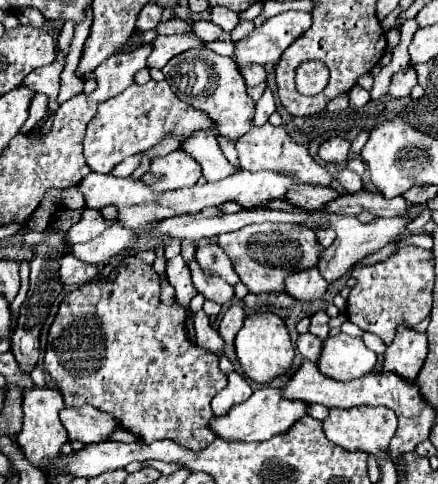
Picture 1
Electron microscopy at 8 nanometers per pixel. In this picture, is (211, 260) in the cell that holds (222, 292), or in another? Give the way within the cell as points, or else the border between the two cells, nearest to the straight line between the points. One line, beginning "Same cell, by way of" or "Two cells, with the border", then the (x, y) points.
Two cells, with the border (195, 259), (205, 274), (219, 277), (234, 287)

